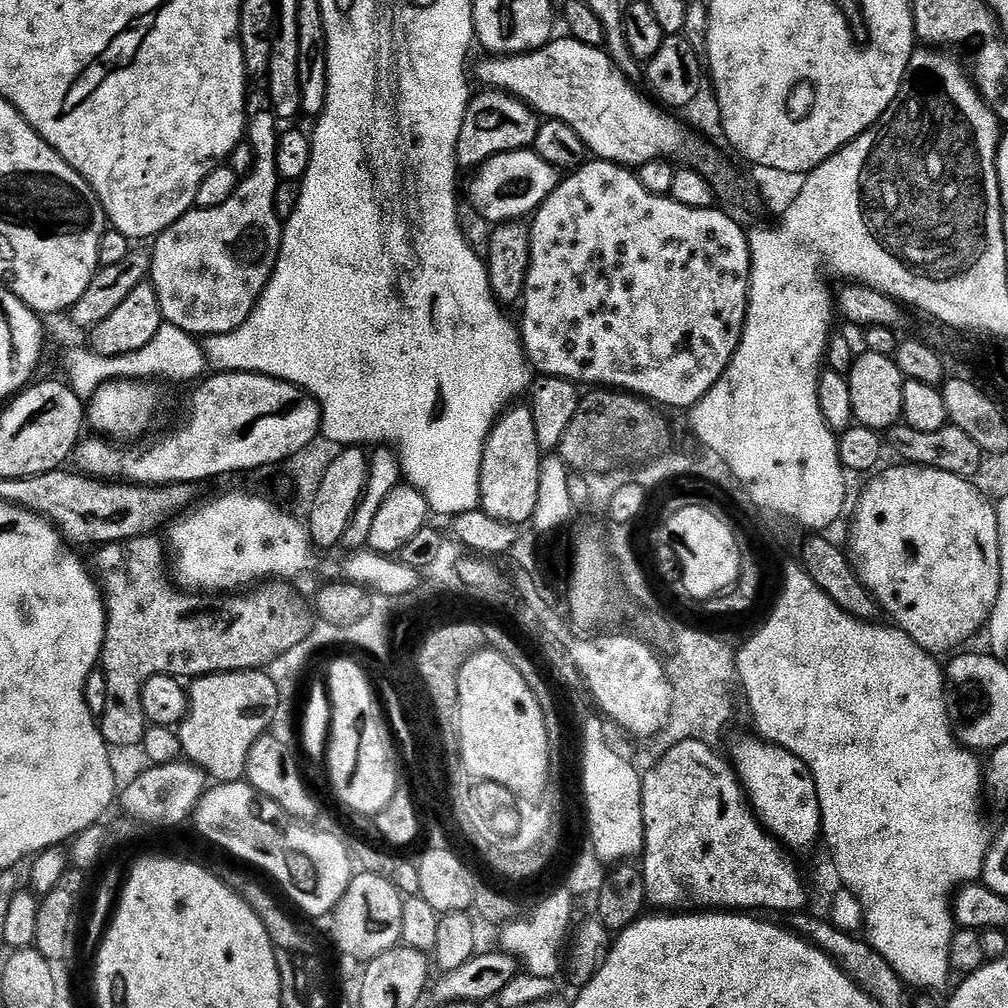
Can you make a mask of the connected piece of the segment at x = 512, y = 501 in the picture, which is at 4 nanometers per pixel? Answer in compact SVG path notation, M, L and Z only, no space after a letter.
M516 407L500 413L484 444L480 459L479 511L490 514L490 518L498 518L498 522L524 526L536 515L542 453L538 446L538 433L534 431L531 407Z

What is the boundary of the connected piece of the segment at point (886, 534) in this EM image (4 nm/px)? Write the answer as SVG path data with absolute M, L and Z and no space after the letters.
M907 462L899 465L901 468L888 468L885 472L877 471L871 477L872 481L864 488L860 496L860 505L856 508L856 521L852 524L852 537L846 543L846 551L852 561L852 569L858 574L858 578L865 584L869 592L876 598L877 605L884 608L892 615L891 623L900 631L910 637L920 648L924 648L933 654L940 652L951 653L959 649L959 644L964 644L976 631L987 625L989 616L992 615L998 590L1000 589L1000 539L998 538L998 518L993 501L988 499L976 489L971 479L946 474L942 470L922 468L918 464Z

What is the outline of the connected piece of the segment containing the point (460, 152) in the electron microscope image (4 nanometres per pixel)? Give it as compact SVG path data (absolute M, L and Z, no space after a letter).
M484 90L481 93L477 100L475 97L469 103L462 122L462 134L456 147L456 162L461 169L475 170L498 154L519 152L536 142L537 113L507 92Z

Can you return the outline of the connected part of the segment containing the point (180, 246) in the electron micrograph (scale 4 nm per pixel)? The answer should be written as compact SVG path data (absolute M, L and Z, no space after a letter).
M264 109L249 117L246 141L252 148L253 162L234 194L218 207L193 208L155 237L149 261L150 282L158 294L159 308L165 323L178 326L198 338L233 332L249 317L260 300L280 256L283 223L274 214L273 196L281 179L277 174L278 121Z

